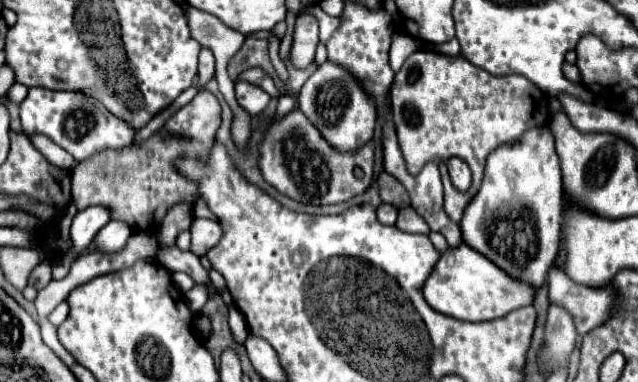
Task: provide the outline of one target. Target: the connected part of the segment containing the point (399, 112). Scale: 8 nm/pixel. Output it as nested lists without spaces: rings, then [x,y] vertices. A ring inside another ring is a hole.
[[[415,51],[403,67],[395,73],[393,85],[391,85],[391,115],[399,137],[399,147],[403,151],[403,157],[407,161],[407,171],[411,175],[417,175],[429,161],[439,161],[439,171],[445,187],[445,213],[459,223],[465,207],[469,201],[477,195],[487,155],[497,149],[501,143],[507,143],[511,139],[519,139],[527,129],[541,127],[549,120],[549,101],[536,85],[527,81],[527,77],[519,75],[505,75],[505,77],[493,77],[491,73],[485,73],[477,69],[473,63],[465,61],[461,55],[439,55],[433,51]],[[449,157],[461,157],[473,171],[473,185],[469,191],[459,193],[449,177],[447,177],[447,159]]]

